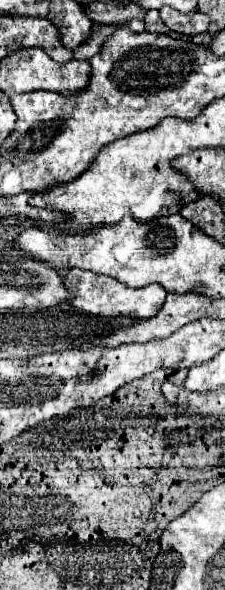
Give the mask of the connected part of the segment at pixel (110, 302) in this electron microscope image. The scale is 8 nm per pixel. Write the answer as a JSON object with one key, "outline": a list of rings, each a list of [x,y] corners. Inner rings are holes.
{"outline":[[[72,268],[66,276],[66,288],[72,294],[70,304],[92,314],[92,316],[126,316],[126,318],[154,318],[164,300],[166,300],[166,290],[162,286],[150,284],[146,288],[130,288],[126,284],[120,284],[114,278],[108,276],[100,276],[100,274],[92,274],[90,270],[80,270],[80,268]]]}

